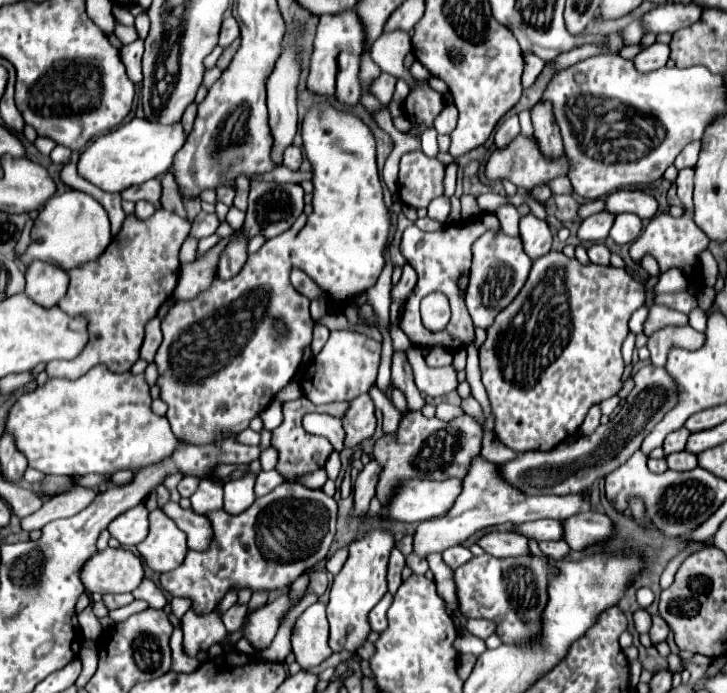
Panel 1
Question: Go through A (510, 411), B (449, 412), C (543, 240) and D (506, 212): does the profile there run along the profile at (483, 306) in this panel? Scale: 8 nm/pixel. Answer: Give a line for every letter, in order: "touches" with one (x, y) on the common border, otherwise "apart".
A: touches (514, 297)
B: apart
C: touches (524, 249)
D: touches (507, 233)

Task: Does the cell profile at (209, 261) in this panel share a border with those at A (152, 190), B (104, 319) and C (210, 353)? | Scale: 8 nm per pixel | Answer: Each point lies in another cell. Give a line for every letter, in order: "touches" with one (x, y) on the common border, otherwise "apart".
A: apart
B: touches (177, 280)
C: touches (199, 294)

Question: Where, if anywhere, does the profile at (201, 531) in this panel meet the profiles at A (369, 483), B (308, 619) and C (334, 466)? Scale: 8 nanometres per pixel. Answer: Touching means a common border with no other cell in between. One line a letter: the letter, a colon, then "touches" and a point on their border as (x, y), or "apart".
A: apart
B: apart
C: apart

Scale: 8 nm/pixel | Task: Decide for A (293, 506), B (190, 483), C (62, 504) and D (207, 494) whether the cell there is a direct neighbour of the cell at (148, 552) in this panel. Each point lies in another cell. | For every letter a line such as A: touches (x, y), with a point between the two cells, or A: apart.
A: touches (176, 567)
B: apart
C: apart
D: apart

